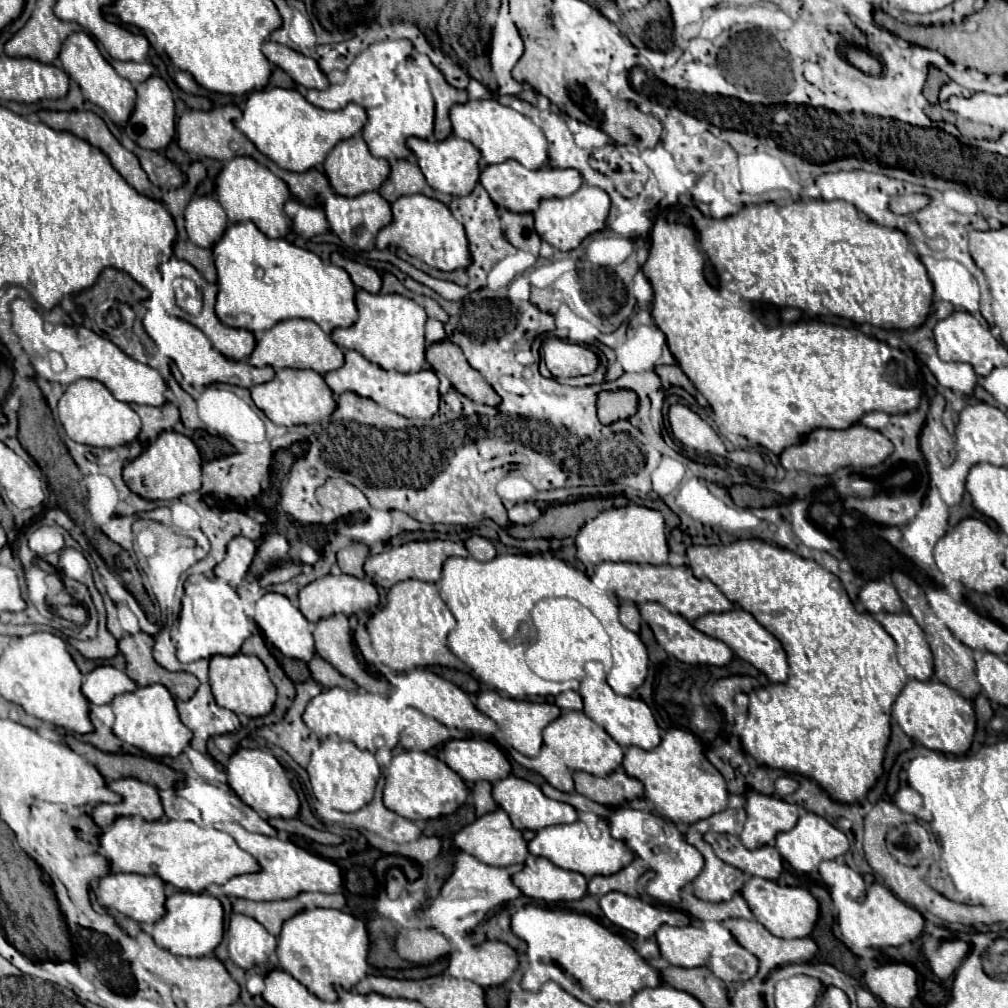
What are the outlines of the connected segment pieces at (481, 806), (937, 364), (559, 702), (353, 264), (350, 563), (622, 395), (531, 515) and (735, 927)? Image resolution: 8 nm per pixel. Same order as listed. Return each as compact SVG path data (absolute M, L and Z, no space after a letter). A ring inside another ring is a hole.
M477 781L475 783L473 803L475 803L475 811L479 817L497 809L497 803L491 797L491 783L489 781Z
M931 355L927 359L929 369L937 377L937 381L951 391L959 391L965 395L971 395L977 385L977 375L971 365L967 363L945 363L937 355Z
M563 691L561 695L555 697L555 705L561 709L561 711L581 711L583 709L583 699L579 693L575 691Z
M333 253L333 255L331 255L331 261L333 261L335 265L339 265L339 267L343 267L343 269L349 273L351 281L353 281L359 289L365 289L365 291L369 291L369 293L379 293L379 289L381 289L381 275L379 275L373 267L361 265L361 263L357 263L357 261L349 261L349 259L341 257L339 253Z
M351 543L337 553L337 563L343 573L363 579L365 577L363 563L367 557L369 557L369 549L363 543Z
M617 389L617 391L601 391L597 395L597 417L603 425L611 425L619 419L629 419L637 413L639 397L635 391Z
M532 502L519 503L509 509L509 519L517 525L529 525L541 517L541 511Z
M729 919L725 927L735 935L735 939L751 951L759 959L759 977L765 979L767 973L775 967L787 963L801 963L809 961L817 945L811 937L803 939L779 939L771 935L761 923L747 921L747 919Z

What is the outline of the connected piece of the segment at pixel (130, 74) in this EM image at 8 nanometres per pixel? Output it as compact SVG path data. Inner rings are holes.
M115 61L115 71L121 77L125 77L127 81L131 81L133 85L137 85L143 79L149 79L155 73L155 67L149 61L143 61L143 63L135 63L135 61Z

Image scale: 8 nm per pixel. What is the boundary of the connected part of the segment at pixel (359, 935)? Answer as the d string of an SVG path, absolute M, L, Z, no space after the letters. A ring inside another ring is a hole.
M307 909L283 923L277 941L279 967L303 983L315 997L323 1001L339 999L341 991L353 991L367 977L369 937L361 919L337 909Z

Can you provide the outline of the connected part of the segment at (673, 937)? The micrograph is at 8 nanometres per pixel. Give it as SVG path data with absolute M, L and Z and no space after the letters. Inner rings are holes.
M659 927L655 941L659 945L661 957L675 967L703 967L709 963L711 945L701 927ZM709 945L709 951L707 951Z

